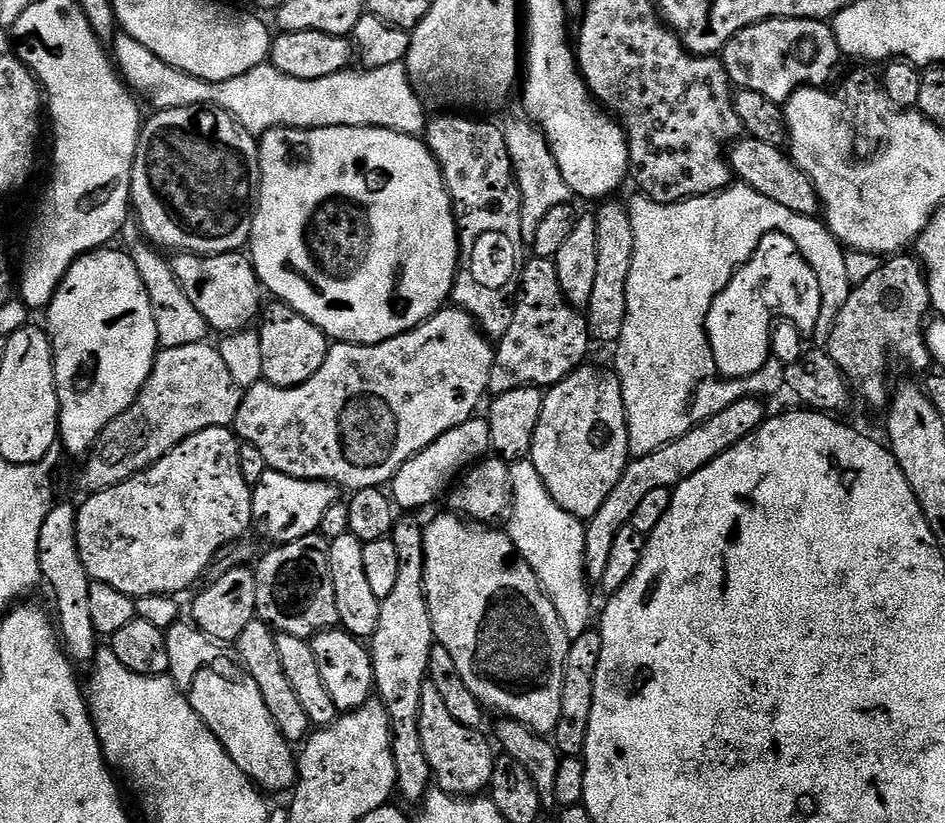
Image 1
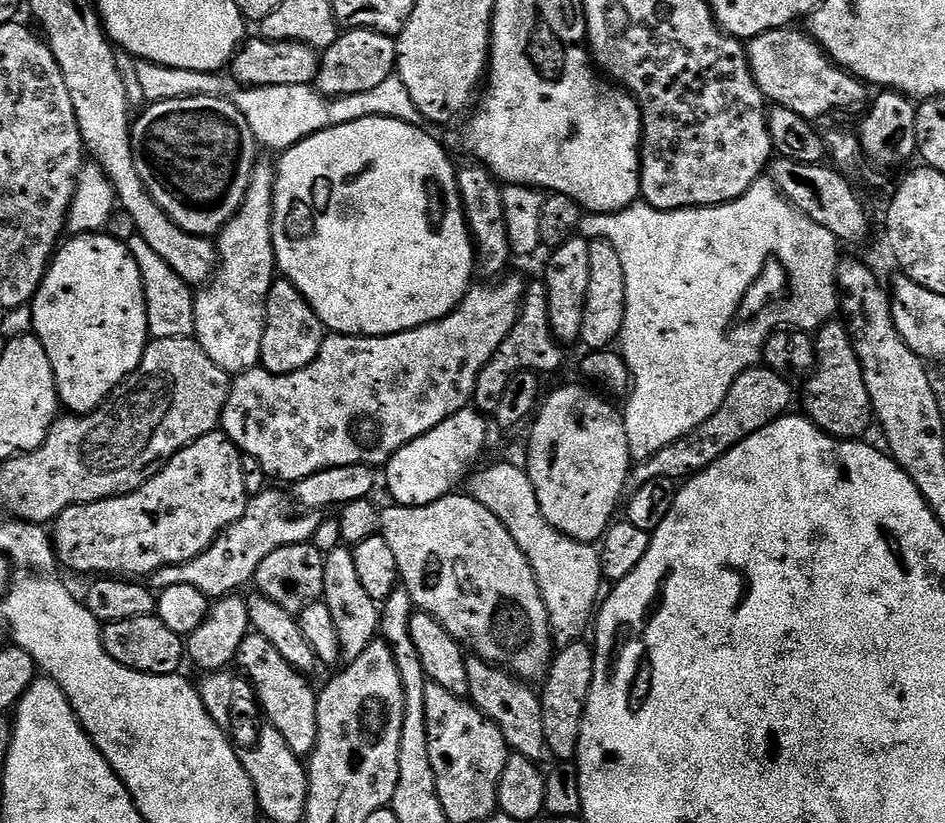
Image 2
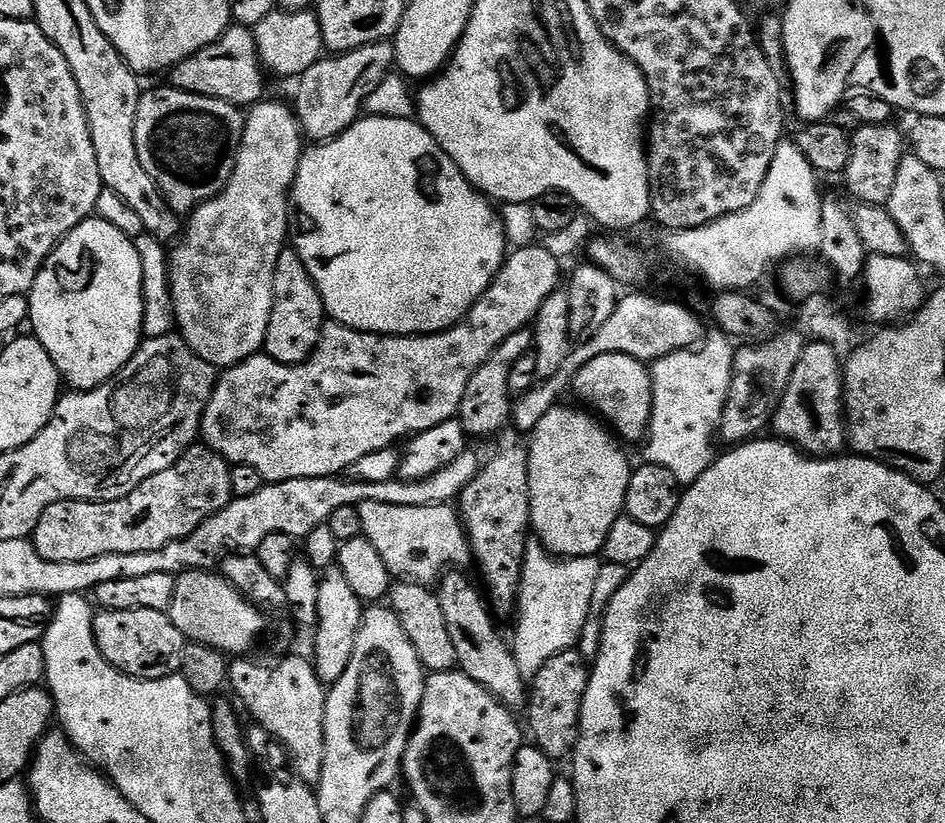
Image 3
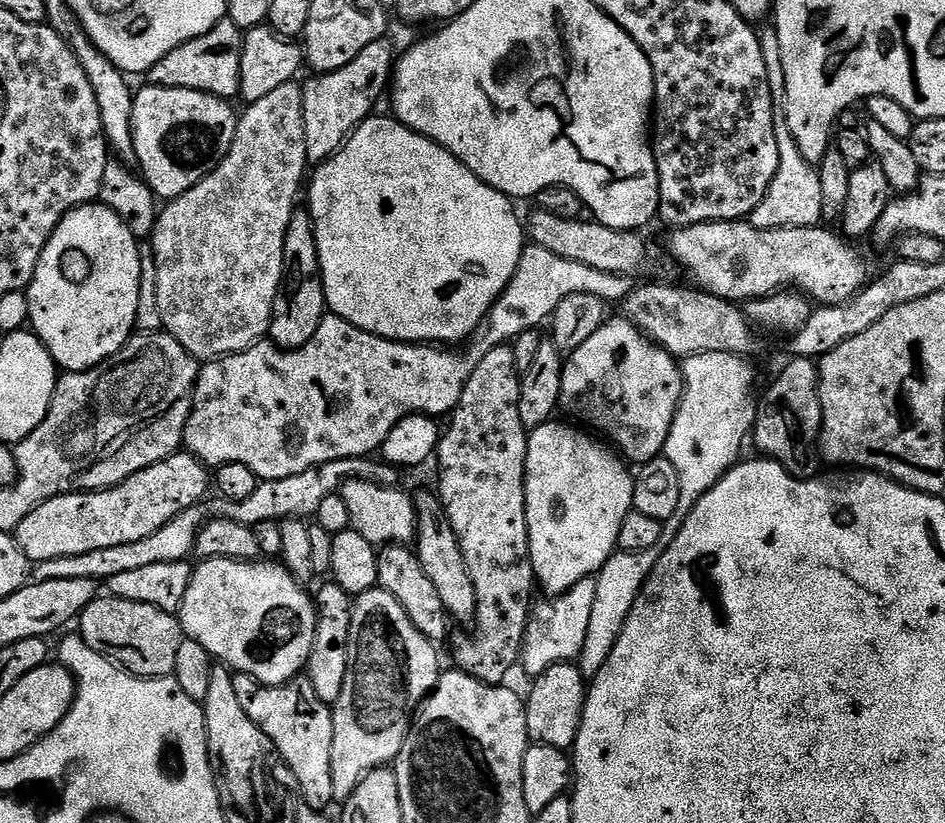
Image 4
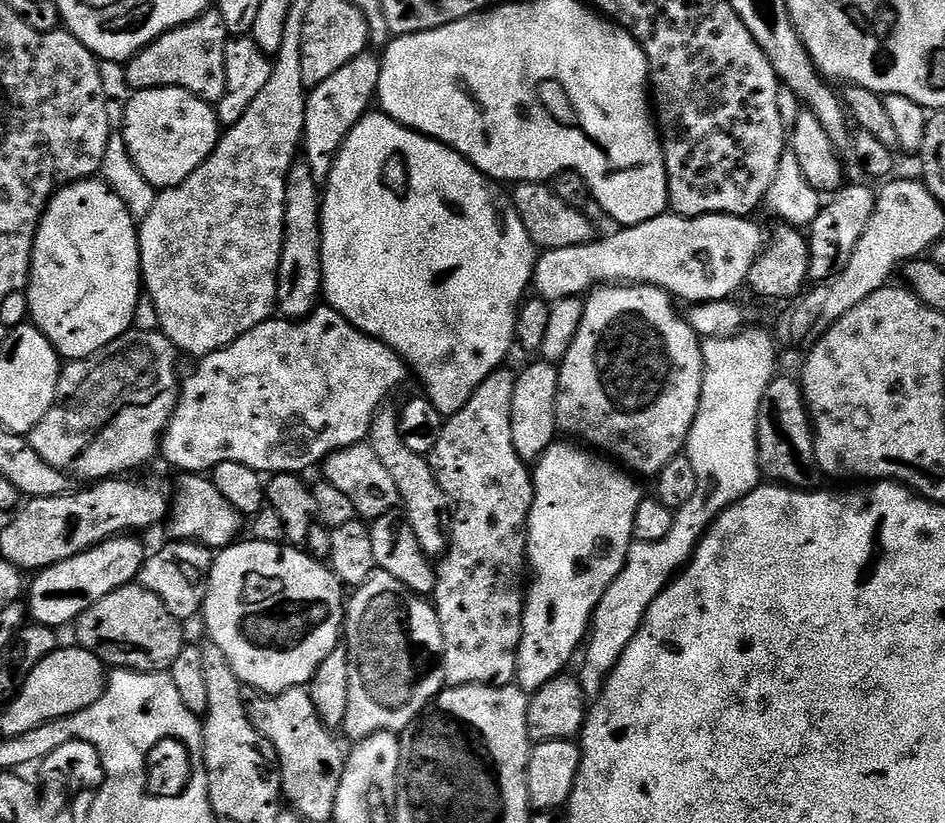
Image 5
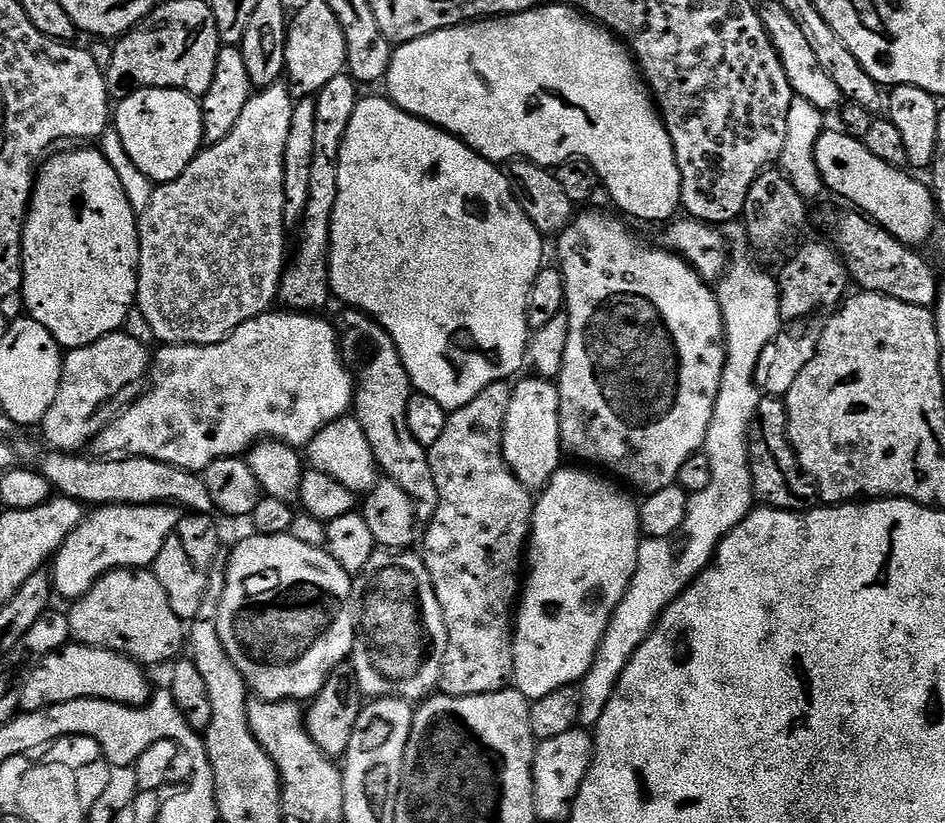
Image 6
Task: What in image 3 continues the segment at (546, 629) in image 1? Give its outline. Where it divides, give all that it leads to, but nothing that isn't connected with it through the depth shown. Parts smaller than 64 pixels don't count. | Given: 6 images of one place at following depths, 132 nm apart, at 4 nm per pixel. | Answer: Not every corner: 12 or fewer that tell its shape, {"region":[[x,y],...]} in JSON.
{"region":[[362,502],[393,577],[435,585],[472,560],[455,507]]}

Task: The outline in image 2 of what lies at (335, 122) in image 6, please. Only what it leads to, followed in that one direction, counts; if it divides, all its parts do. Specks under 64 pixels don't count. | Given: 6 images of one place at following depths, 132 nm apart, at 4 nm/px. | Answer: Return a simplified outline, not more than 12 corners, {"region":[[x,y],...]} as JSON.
{"region":[[341,31],[323,49],[314,87],[362,94],[395,71],[393,37]]}

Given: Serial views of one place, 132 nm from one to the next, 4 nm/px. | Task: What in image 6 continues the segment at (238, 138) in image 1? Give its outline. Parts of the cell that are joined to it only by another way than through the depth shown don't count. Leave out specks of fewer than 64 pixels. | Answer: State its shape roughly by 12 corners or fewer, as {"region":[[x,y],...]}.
{"region":[[137,88],[114,108],[130,159],[156,186],[205,147],[200,100]]}

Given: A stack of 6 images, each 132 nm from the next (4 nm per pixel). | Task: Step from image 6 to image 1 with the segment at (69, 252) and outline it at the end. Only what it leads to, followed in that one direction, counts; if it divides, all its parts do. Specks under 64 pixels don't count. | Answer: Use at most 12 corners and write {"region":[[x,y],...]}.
{"region":[[127,251],[79,256],[46,331],[58,440],[87,457],[160,348]]}

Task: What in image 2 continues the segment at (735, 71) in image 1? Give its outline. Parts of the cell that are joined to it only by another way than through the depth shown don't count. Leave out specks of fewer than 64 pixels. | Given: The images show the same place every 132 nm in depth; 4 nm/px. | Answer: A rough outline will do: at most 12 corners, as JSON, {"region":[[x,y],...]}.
{"region":[[807,31],[747,41],[765,101],[813,122],[869,89]]}

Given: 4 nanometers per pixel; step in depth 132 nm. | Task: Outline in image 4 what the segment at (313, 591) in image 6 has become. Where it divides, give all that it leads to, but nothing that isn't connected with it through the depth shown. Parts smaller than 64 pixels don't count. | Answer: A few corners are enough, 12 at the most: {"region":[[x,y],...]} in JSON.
{"region":[[201,559],[178,619],[233,673],[305,671],[318,605],[280,562]]}

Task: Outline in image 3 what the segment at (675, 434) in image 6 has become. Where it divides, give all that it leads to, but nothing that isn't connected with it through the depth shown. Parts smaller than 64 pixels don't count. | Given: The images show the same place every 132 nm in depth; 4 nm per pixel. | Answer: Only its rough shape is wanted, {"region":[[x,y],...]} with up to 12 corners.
{"region":[[602,354],[571,391],[621,441],[647,437],[652,373],[645,361]]}

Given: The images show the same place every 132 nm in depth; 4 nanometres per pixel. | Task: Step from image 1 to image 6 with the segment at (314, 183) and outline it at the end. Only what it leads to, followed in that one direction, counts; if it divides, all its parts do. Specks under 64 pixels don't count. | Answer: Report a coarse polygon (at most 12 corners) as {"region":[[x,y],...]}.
{"region":[[365,95],[330,292],[454,413],[525,367],[505,169]]}

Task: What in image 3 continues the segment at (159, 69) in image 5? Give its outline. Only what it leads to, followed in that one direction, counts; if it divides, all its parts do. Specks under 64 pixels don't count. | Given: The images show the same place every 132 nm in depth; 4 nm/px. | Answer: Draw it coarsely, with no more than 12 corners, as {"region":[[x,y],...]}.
{"region":[[233,23],[171,69],[171,87],[241,110],[261,103],[253,29]]}

